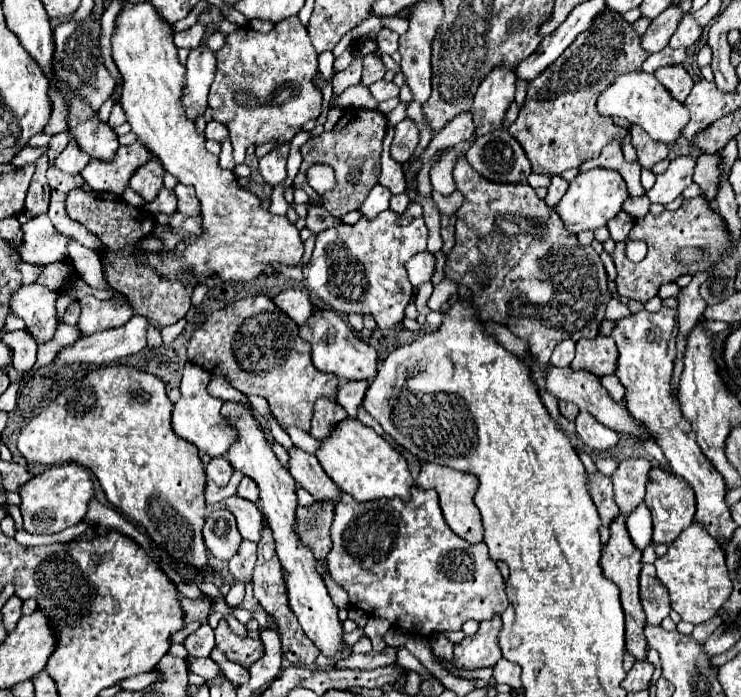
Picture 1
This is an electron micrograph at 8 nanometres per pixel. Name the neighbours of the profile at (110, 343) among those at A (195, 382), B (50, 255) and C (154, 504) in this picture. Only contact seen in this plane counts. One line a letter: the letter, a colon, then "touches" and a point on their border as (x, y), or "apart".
A: apart
B: apart
C: touches (108, 364)

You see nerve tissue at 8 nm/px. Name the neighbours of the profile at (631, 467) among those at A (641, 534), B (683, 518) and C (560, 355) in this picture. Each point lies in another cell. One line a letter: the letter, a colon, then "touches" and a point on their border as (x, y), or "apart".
A: touches (636, 505)
B: touches (647, 482)
C: apart

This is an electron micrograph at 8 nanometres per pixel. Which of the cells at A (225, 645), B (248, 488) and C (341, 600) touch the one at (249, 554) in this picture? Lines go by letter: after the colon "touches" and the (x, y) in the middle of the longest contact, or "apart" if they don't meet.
A: apart
B: apart
C: apart

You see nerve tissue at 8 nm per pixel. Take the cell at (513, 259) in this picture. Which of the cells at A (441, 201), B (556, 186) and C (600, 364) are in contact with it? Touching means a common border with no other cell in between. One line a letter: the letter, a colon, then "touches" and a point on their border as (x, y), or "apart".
A: touches (463, 199)
B: touches (547, 204)
C: touches (588, 338)

